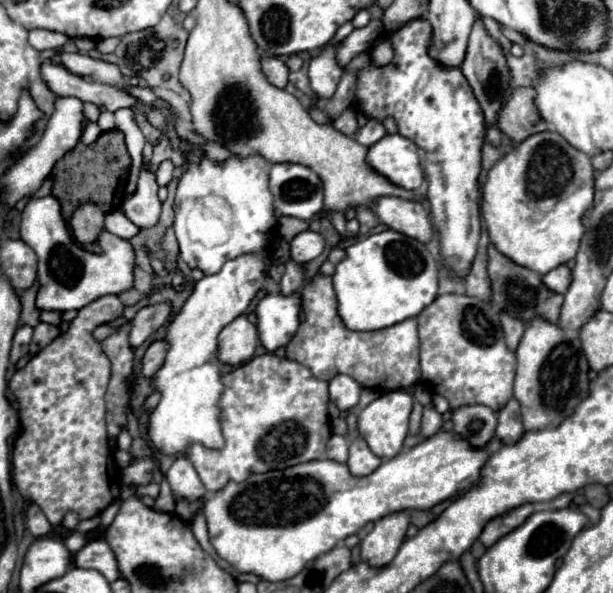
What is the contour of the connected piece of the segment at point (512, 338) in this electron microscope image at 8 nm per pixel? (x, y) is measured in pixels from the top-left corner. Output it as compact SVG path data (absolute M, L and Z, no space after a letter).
M500 314L500 320L502 320L506 344L508 344L508 348L514 352L516 346L520 344L520 338L522 338L526 326L524 326L522 320L518 320L518 318L514 318L514 316L508 316L508 314Z

